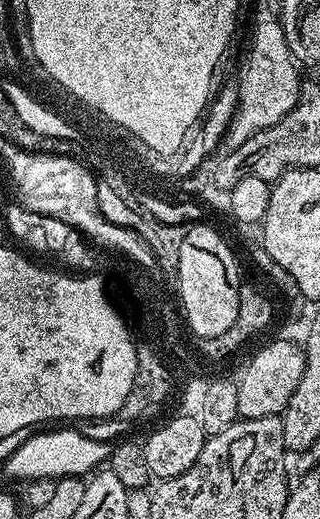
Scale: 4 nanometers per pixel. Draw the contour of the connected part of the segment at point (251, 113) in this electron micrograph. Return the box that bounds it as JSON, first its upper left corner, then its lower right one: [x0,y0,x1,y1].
[220,24,304,153]

